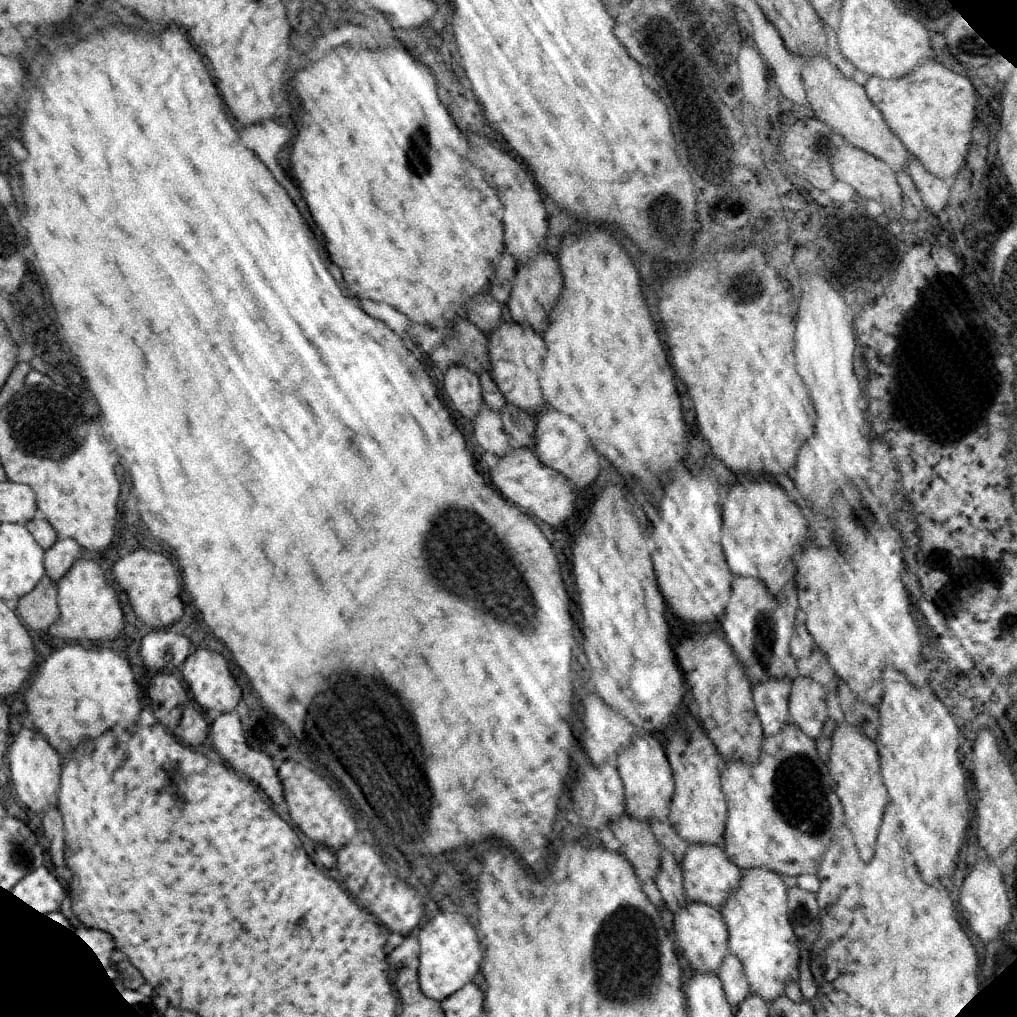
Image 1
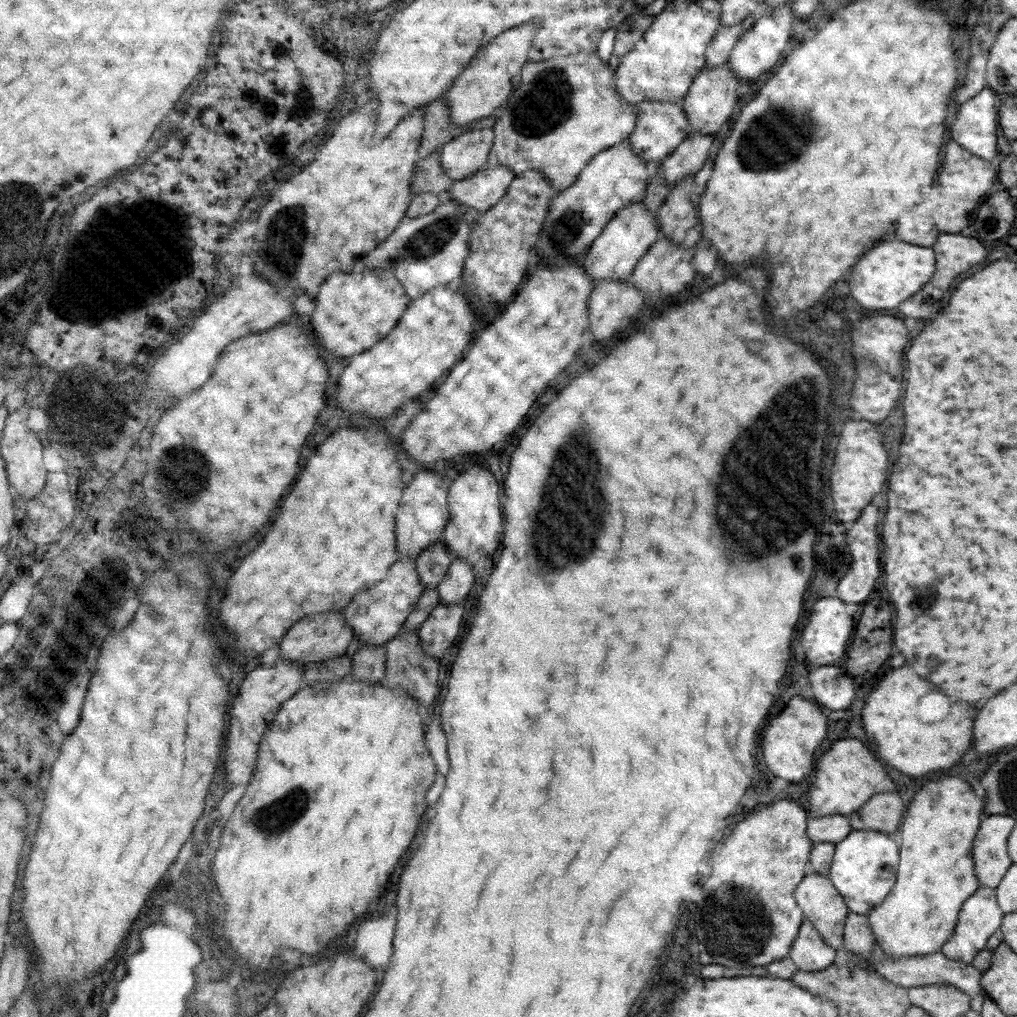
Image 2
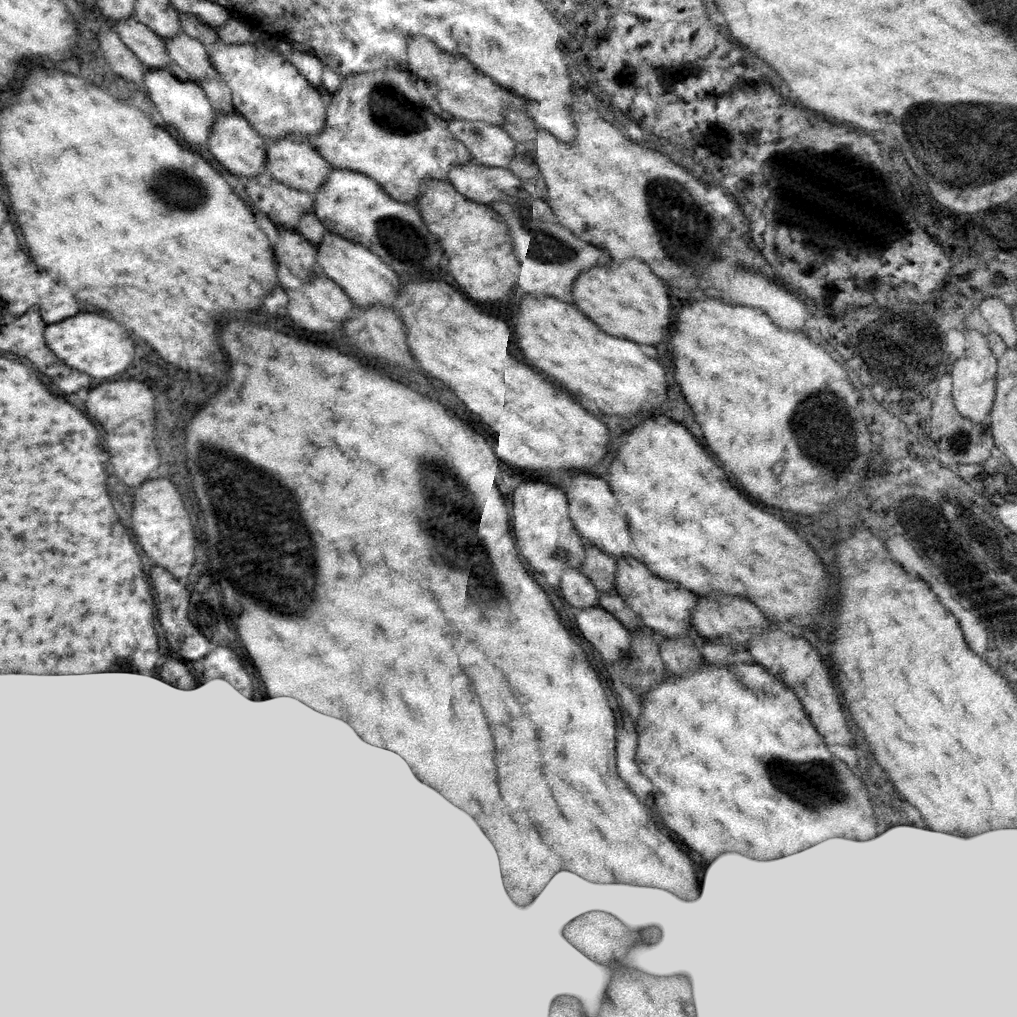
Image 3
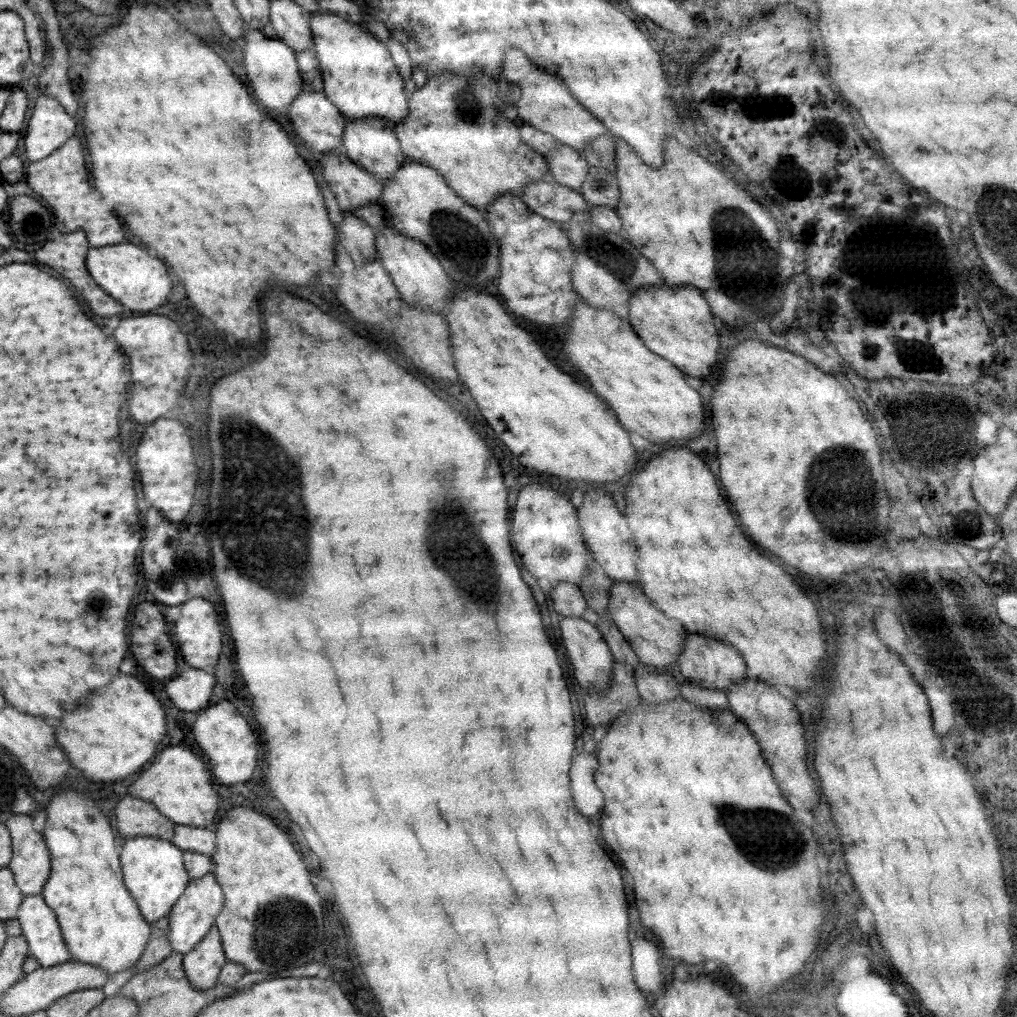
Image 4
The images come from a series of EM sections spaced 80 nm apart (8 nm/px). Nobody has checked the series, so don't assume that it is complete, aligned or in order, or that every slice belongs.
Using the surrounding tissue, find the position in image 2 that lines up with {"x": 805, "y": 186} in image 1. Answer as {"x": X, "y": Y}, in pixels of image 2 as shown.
{"x": 71, "y": 484}

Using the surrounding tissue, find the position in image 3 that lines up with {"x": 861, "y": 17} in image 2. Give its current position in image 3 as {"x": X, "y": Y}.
{"x": 66, "y": 86}

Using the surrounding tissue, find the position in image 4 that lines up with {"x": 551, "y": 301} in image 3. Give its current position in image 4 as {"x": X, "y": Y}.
{"x": 596, "y": 304}

